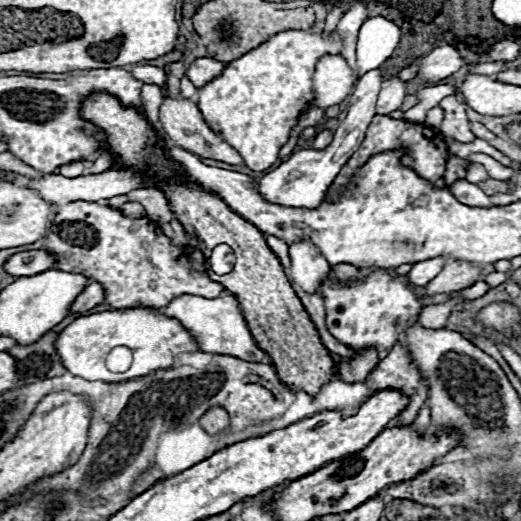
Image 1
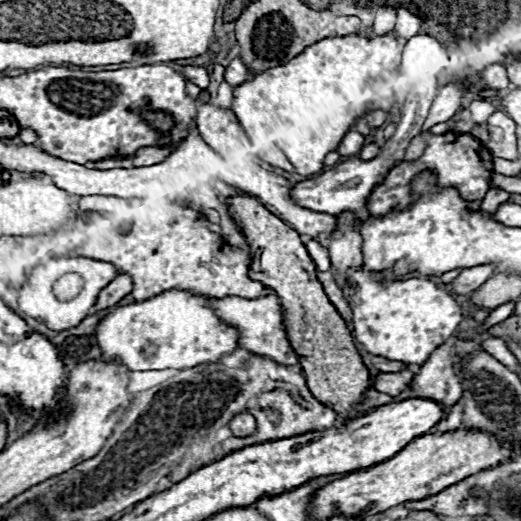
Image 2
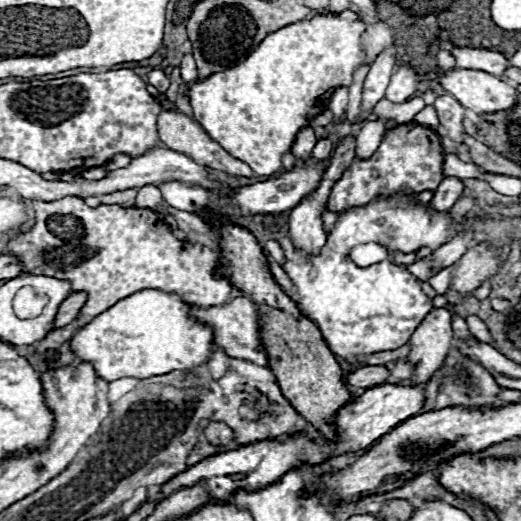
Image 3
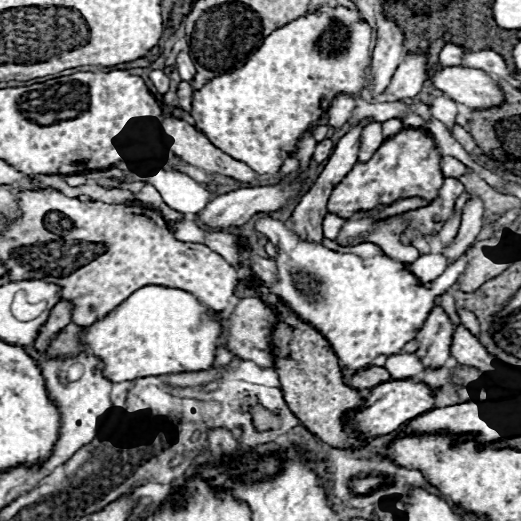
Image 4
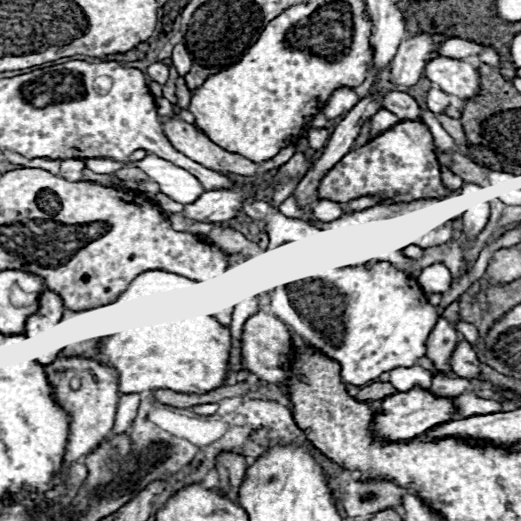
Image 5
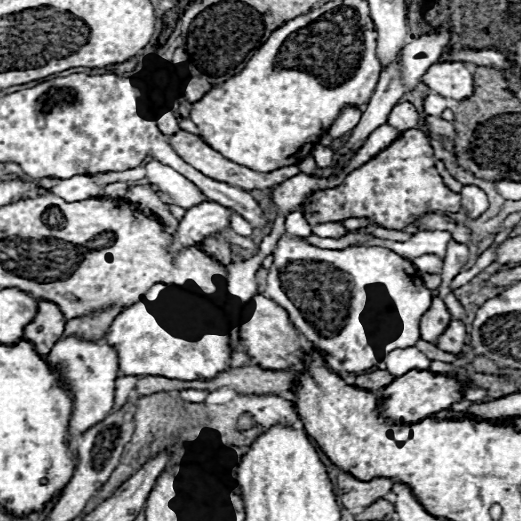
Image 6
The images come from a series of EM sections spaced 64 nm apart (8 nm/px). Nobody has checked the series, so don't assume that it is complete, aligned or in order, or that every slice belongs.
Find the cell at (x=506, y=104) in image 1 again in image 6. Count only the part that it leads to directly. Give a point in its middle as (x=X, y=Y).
(x=452, y=80)

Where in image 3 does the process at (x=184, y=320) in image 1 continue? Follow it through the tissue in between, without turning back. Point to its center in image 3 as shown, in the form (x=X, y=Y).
(x=236, y=326)

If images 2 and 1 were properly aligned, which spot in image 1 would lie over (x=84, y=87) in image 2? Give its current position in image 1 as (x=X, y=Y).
(x=43, y=96)

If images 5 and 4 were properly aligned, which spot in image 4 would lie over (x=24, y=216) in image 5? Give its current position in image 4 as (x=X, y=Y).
(x=30, y=235)

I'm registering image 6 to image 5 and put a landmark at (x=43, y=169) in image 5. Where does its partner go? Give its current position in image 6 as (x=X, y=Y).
(x=49, y=188)

